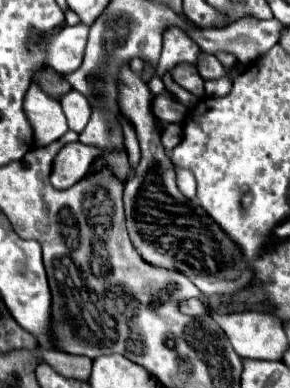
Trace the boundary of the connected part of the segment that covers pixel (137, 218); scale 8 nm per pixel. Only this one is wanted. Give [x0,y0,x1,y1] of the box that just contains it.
[118,64,252,298]

